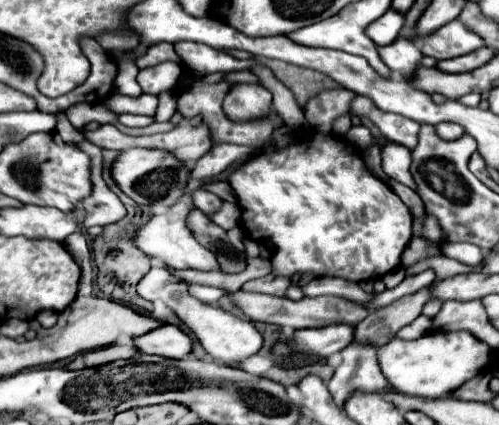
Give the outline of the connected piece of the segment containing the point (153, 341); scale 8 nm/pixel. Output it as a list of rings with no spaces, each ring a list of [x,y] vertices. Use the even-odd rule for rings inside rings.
[[[165,324],[137,340],[131,340],[143,354],[159,354],[165,358],[185,358],[193,350],[193,340],[177,326]]]

